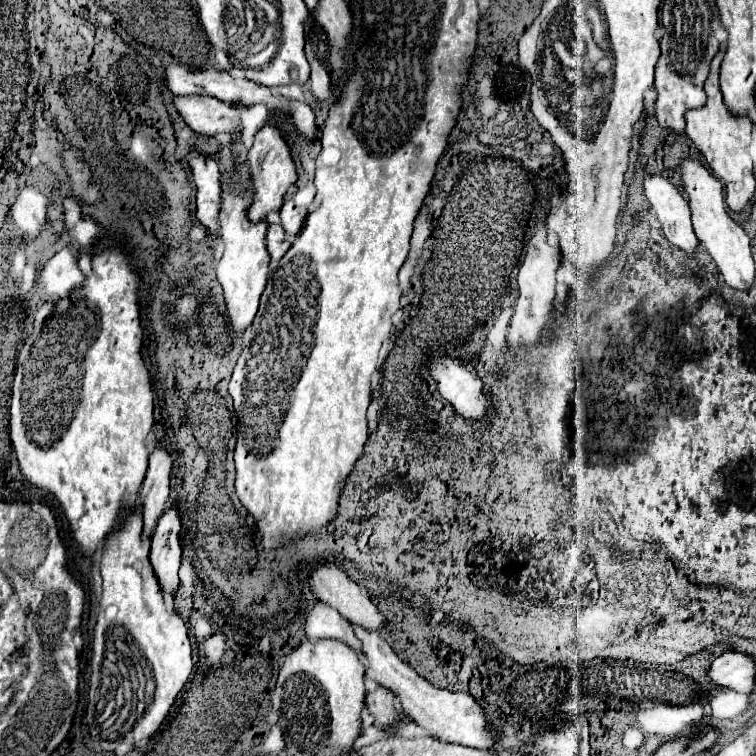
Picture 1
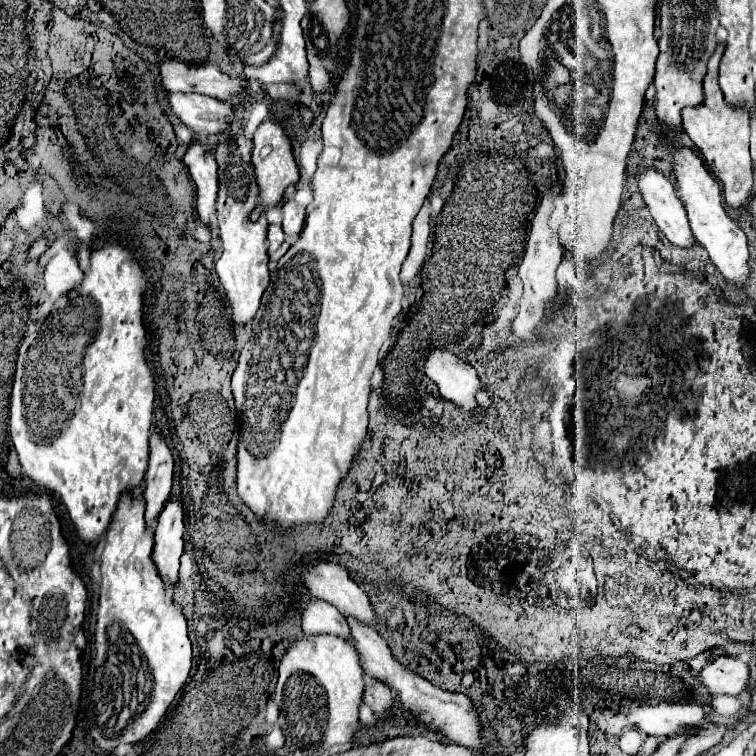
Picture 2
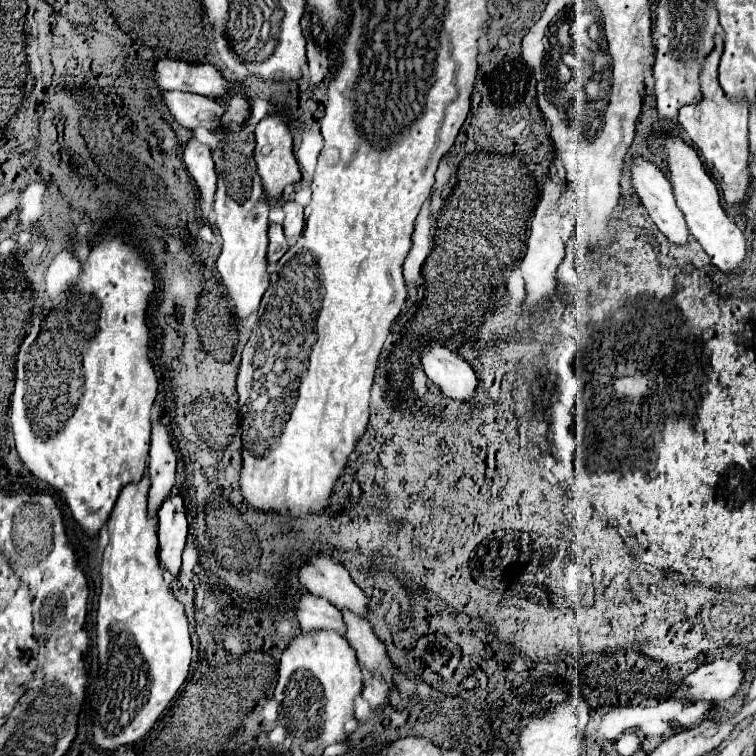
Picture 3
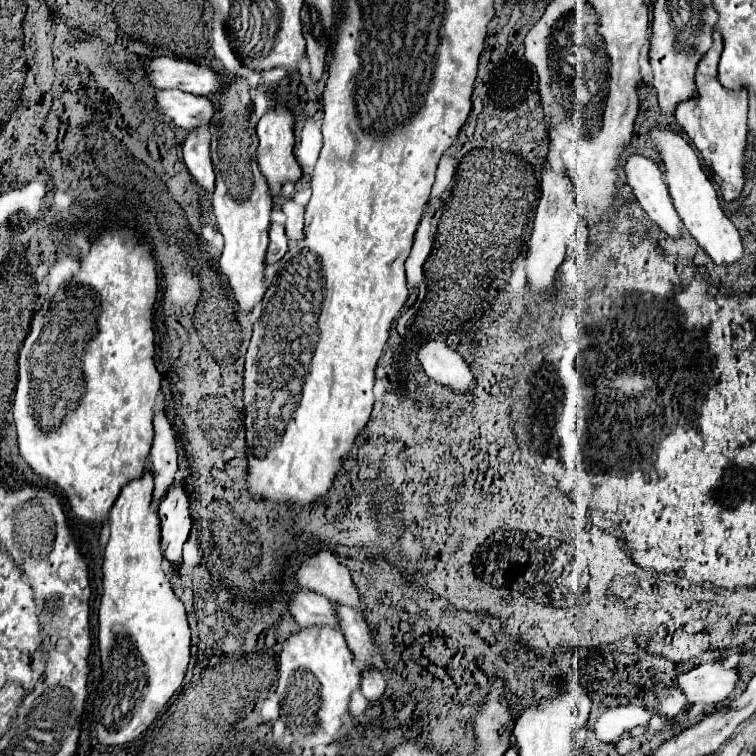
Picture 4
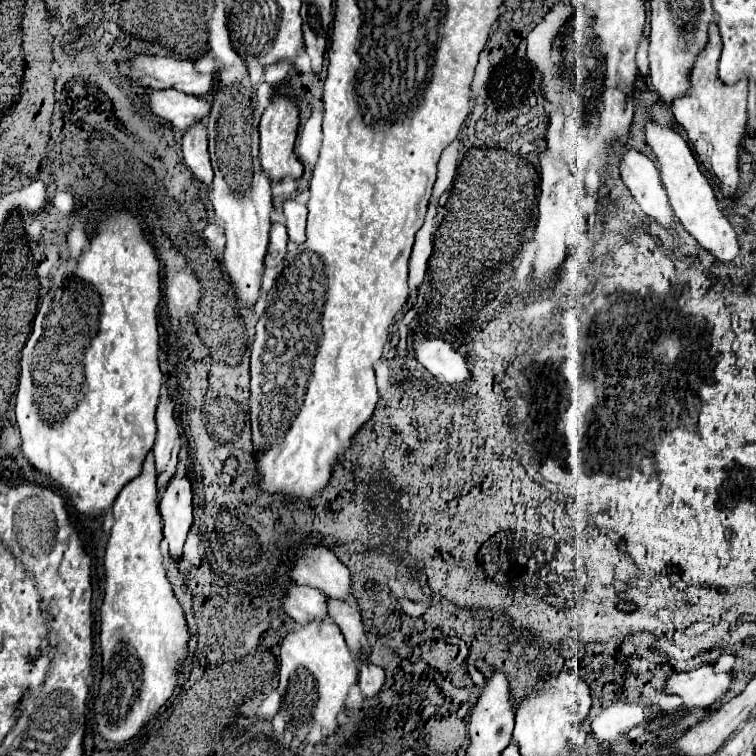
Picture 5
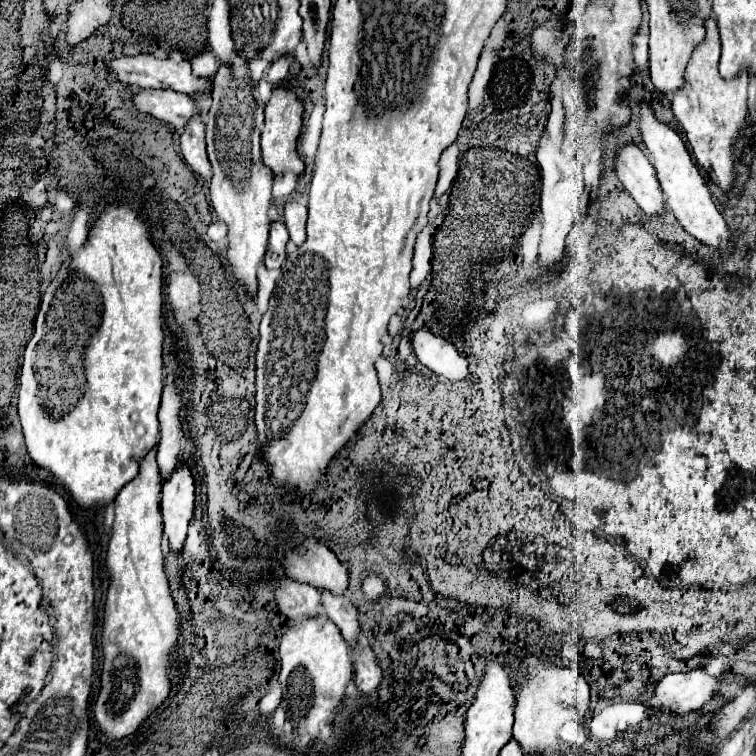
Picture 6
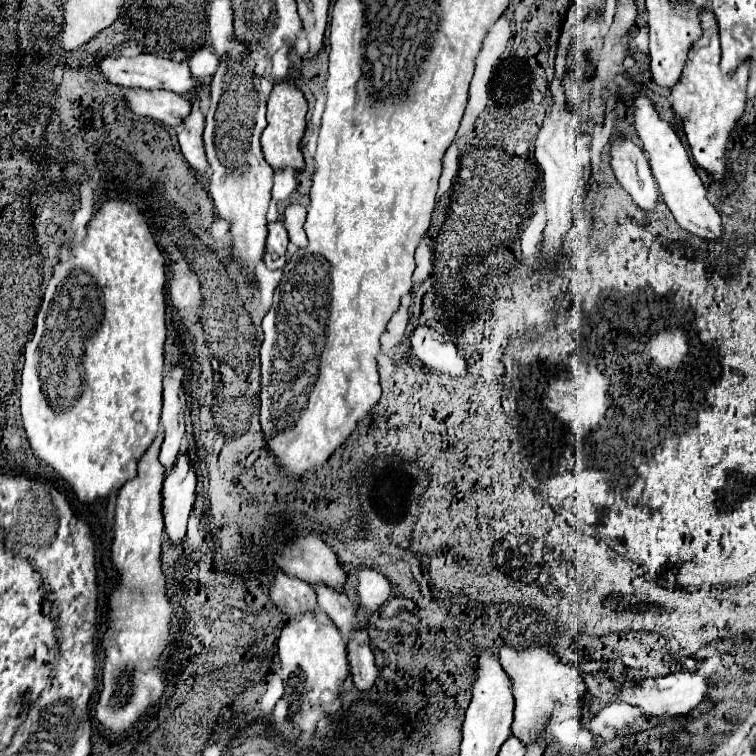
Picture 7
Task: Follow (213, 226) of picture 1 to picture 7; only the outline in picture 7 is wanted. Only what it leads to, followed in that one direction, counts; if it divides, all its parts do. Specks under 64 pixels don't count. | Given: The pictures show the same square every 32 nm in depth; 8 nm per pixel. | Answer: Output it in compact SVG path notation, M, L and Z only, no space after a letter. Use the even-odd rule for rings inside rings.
M192 98L192 114L188 116L188 120L184 120L182 130L178 132L178 142L180 142L180 150L184 154L184 158L188 160L188 164L200 172L200 174L208 174L208 160L206 160L206 150L204 150L204 114L198 106L198 100Z

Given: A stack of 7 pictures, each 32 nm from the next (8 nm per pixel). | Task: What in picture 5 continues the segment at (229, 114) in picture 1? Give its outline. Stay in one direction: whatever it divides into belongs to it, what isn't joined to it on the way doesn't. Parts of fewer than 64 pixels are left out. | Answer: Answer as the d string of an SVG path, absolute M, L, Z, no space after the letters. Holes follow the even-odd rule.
M152 90L146 102L156 116L170 120L176 128L182 130L204 122L210 116L210 104L204 98L178 90Z

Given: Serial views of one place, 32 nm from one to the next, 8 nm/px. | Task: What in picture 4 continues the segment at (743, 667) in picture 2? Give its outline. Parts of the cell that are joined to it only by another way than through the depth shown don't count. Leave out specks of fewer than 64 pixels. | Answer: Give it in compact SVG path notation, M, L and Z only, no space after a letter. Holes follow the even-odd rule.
M722 660L700 664L688 674L678 676L676 686L686 694L688 704L718 704L724 702L740 680L738 668L726 668Z

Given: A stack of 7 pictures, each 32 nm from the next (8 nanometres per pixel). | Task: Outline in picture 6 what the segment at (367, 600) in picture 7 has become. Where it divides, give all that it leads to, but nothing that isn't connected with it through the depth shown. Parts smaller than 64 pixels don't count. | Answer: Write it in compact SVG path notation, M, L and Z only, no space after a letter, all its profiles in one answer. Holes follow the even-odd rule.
M366 576L362 580L362 592L370 602L376 602L386 592L386 584L378 576Z

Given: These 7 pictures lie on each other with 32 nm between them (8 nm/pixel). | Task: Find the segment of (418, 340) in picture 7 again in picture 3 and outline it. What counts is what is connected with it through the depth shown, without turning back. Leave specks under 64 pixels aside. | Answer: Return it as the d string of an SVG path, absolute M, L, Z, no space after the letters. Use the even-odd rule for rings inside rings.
M432 346L422 352L422 366L426 376L442 390L446 398L472 404L474 394L480 386L474 368L458 354L444 346Z

